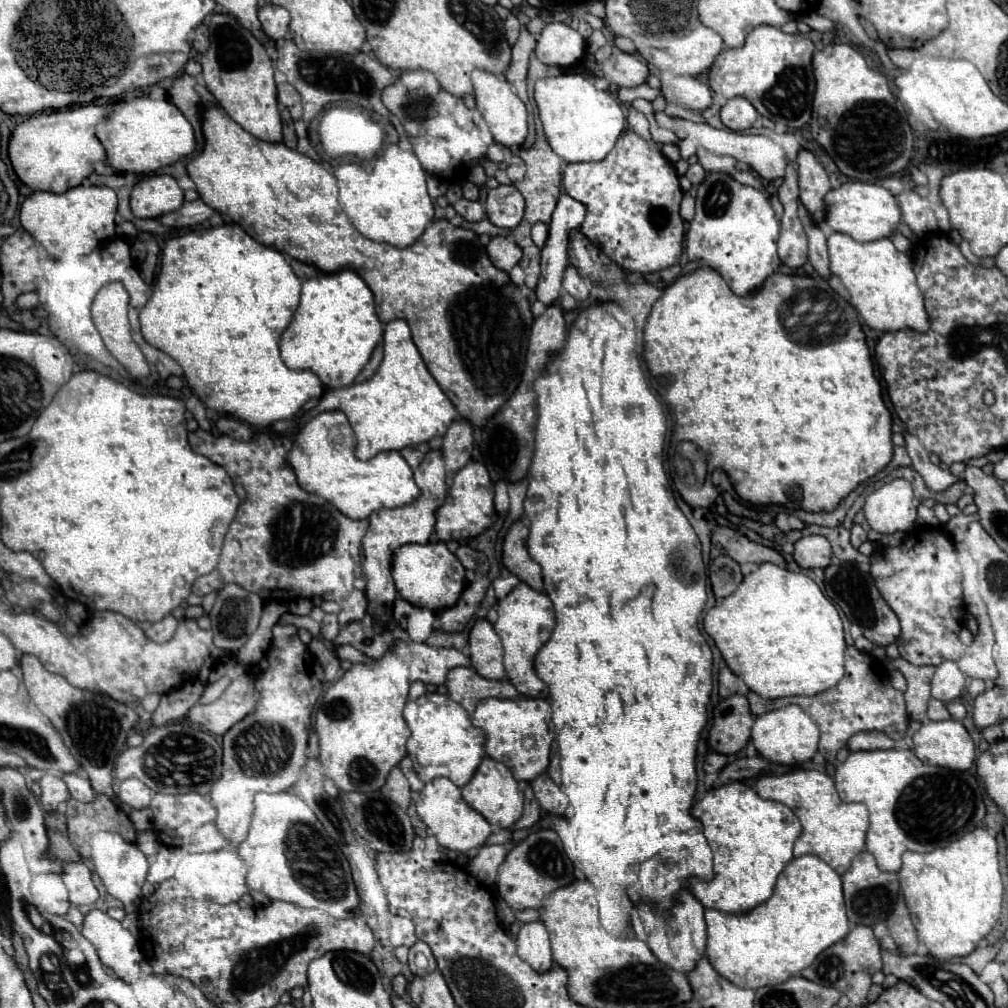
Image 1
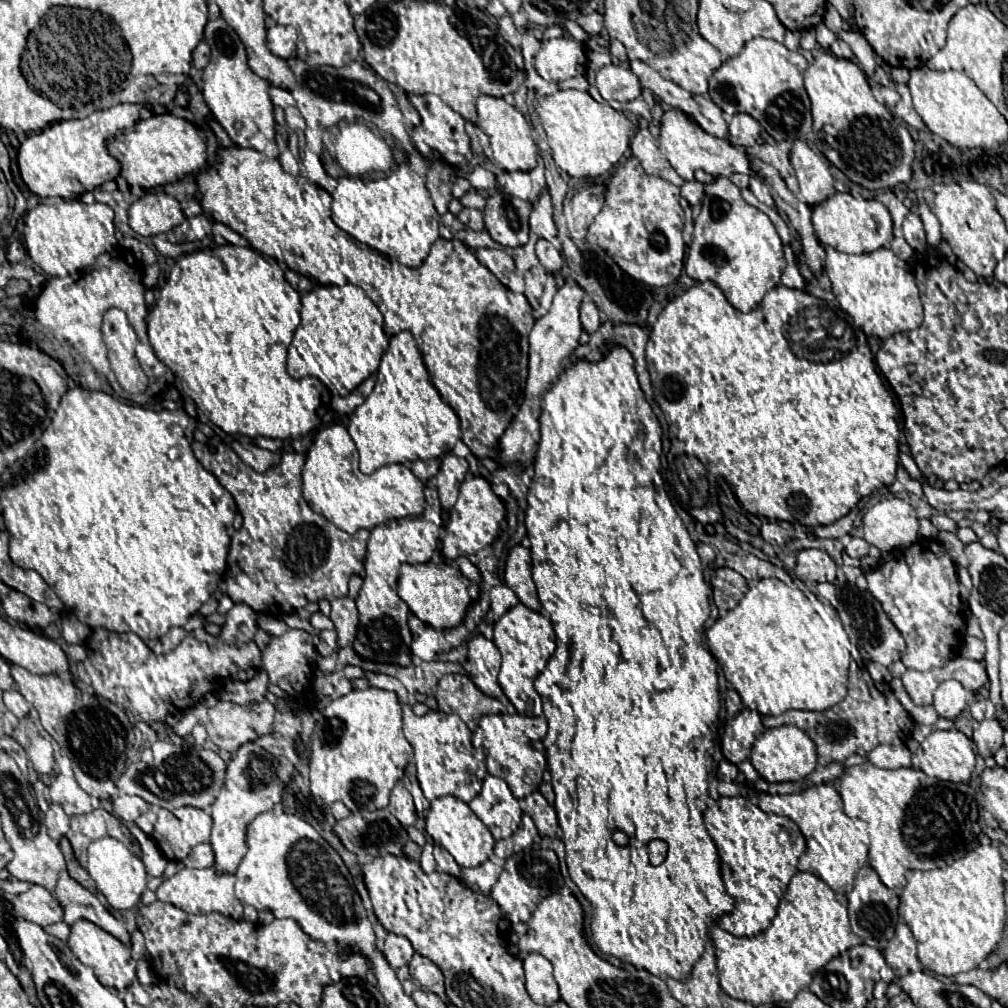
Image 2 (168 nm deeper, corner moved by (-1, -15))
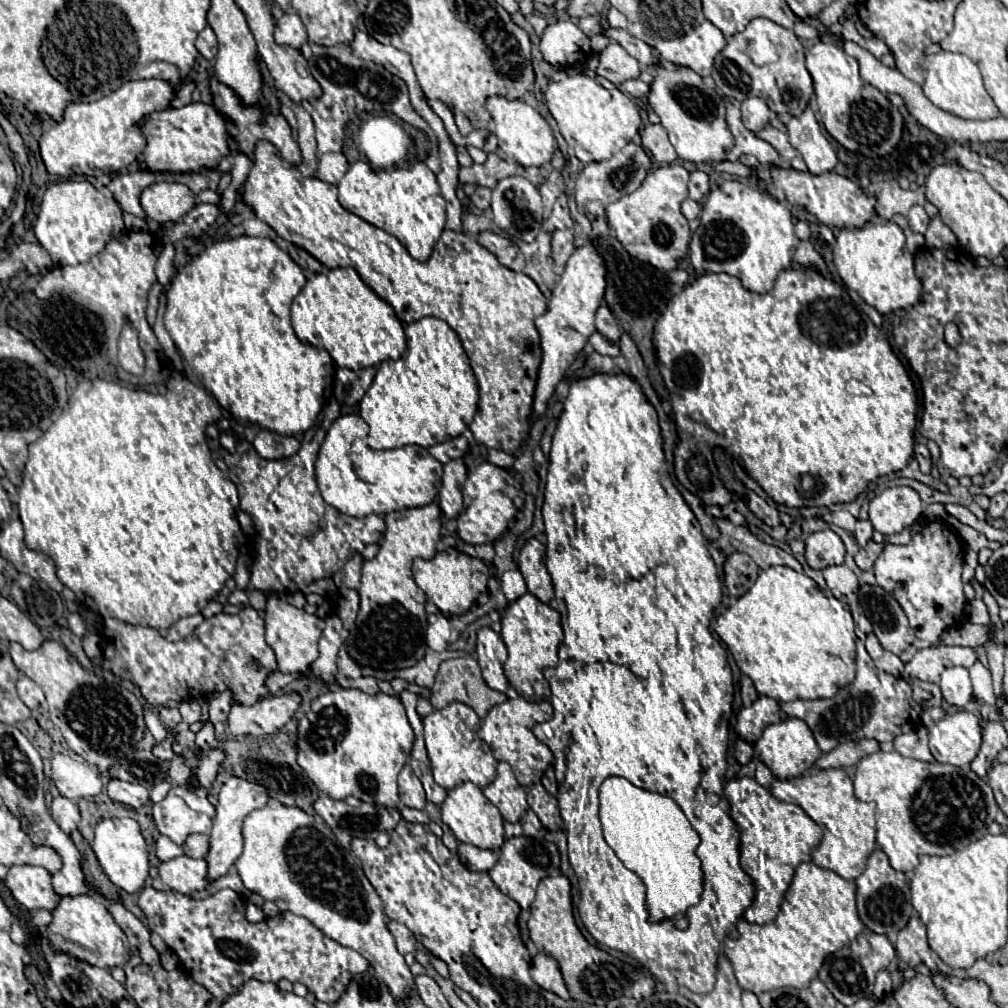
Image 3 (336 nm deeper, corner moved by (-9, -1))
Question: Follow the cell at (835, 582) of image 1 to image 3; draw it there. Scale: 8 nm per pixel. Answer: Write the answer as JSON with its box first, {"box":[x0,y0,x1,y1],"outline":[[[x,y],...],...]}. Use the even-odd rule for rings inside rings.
{"box":[860,584,914,654],"outline":[[[860,584],[860,606],[866,610],[866,618],[874,626],[874,634],[882,648],[892,654],[902,654],[914,642],[914,630],[900,604],[880,586]]]}

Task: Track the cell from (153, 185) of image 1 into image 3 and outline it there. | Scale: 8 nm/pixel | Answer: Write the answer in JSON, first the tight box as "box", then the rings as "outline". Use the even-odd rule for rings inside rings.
{"box":[140,182,196,224],"outline":[[[158,182],[142,192],[140,204],[150,220],[166,224],[178,222],[188,210],[192,210],[192,206],[196,204],[196,196],[184,184]]]}

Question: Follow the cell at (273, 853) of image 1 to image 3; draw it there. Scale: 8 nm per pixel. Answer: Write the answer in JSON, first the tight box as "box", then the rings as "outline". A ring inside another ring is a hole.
{"box":[234,804,418,1002],"outline":[[[272,804],[264,806],[260,810],[254,810],[244,820],[244,852],[234,862],[244,886],[250,892],[260,894],[264,900],[272,902],[286,902],[288,910],[294,914],[300,914],[308,918],[318,930],[322,930],[328,938],[336,940],[338,944],[352,948],[360,952],[376,970],[376,976],[386,982],[396,1002],[402,1002],[408,996],[418,996],[414,976],[404,962],[404,956],[396,950],[394,938],[384,922],[382,910],[372,910],[364,904],[364,872],[360,860],[346,848],[342,848],[334,836],[334,832],[328,828],[326,822],[310,816],[298,806],[284,806],[284,804]]]}

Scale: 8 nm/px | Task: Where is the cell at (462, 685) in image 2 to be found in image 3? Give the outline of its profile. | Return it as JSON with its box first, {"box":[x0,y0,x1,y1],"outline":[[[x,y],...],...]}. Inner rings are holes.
{"box":[430,656,506,718],"outline":[[[462,656],[462,658],[444,660],[444,662],[440,664],[440,670],[438,670],[438,674],[436,674],[436,682],[434,682],[434,686],[432,686],[430,702],[432,702],[434,708],[444,708],[444,706],[448,706],[452,700],[468,704],[470,708],[474,708],[474,712],[476,712],[480,718],[484,718],[486,712],[488,712],[492,706],[496,706],[496,704],[500,704],[500,702],[506,700],[506,694],[502,694],[502,692],[498,692],[498,690],[492,690],[492,688],[484,682],[482,672],[480,672],[480,666],[478,666],[478,662],[476,662],[472,656]]]}

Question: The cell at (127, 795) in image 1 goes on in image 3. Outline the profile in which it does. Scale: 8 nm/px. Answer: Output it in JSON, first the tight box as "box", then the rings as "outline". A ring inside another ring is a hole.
{"box":[106,778,150,810],"outline":[[[112,778],[108,782],[106,790],[108,790],[108,796],[114,802],[122,802],[122,804],[126,804],[130,808],[136,808],[136,810],[142,804],[146,804],[148,798],[150,798],[150,792],[144,786],[132,784],[132,782],[124,782],[124,780],[116,780],[116,778]]]}

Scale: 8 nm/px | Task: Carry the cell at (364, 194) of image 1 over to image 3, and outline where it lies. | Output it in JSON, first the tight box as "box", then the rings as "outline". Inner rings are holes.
{"box":[338,160,446,262],"outline":[[[358,160],[338,182],[338,200],[348,212],[396,236],[420,262],[430,258],[446,224],[446,202],[440,194],[436,174],[418,160],[392,170],[372,170],[370,164]]]}

